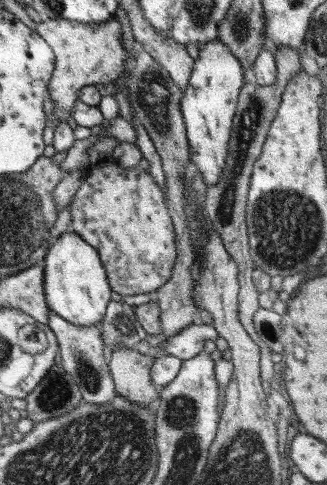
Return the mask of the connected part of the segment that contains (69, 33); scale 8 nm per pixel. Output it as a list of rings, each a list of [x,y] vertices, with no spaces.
[[[114,17],[101,25],[85,25],[79,21],[65,19],[45,19],[38,23],[37,32],[44,37],[56,53],[56,68],[48,92],[56,101],[54,123],[69,119],[79,101],[81,89],[87,85],[99,86],[110,84],[121,79],[128,67],[128,49],[124,44],[124,27],[121,21]]]

